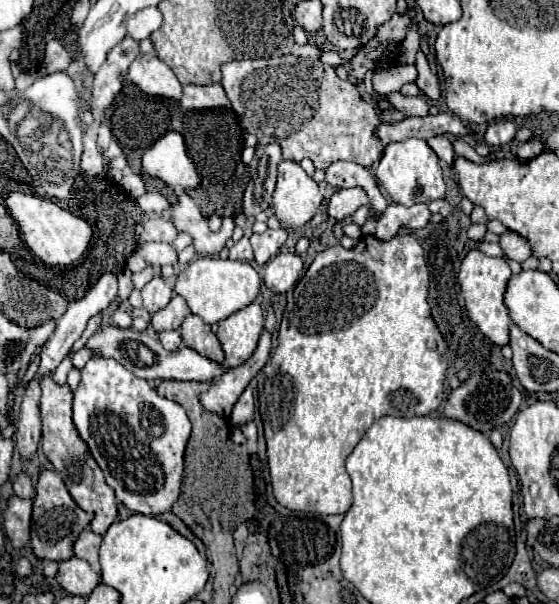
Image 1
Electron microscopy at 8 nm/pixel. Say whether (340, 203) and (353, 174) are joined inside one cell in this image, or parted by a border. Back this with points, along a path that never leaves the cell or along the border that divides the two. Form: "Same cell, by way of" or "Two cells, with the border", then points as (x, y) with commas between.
Two cells, with the border (333, 189), (361, 186), (367, 192), (370, 204)

